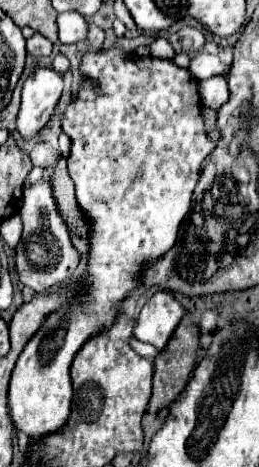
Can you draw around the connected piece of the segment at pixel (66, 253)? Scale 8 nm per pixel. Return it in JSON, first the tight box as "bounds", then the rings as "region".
{"bounds":[17,179,79,293],"region":[[[49,179],[37,181],[25,189],[19,215],[23,219],[23,237],[17,249],[19,281],[25,287],[31,287],[35,293],[45,293],[57,283],[63,283],[73,277],[79,269],[79,253],[69,239],[67,223],[59,213],[53,185]]]}

